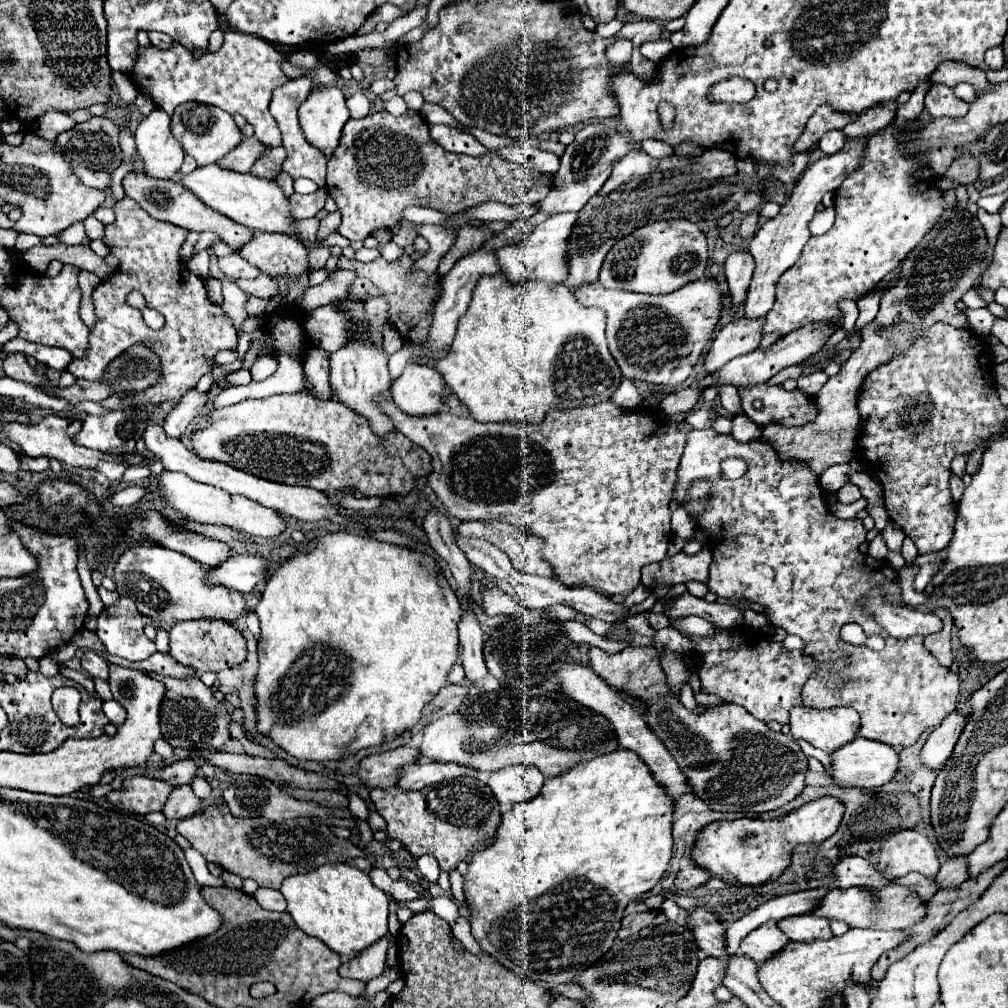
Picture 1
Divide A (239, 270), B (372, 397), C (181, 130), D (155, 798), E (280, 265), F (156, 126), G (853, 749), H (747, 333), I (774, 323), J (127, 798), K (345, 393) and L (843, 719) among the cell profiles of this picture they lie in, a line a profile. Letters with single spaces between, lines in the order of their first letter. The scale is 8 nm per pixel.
A
B K
C
D J
E
F
G
H
I
L

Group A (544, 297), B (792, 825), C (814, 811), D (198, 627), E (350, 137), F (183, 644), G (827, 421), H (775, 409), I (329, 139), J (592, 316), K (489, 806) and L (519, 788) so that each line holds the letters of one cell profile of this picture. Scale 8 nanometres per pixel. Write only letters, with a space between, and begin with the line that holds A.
A J
B C
D F
E
G
H
I
K
L

